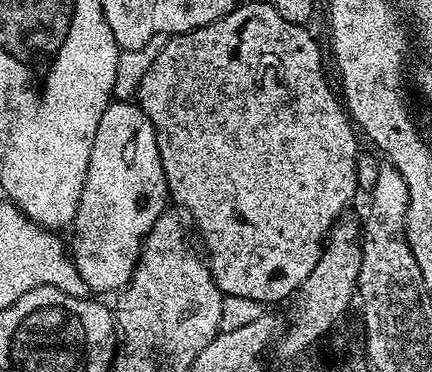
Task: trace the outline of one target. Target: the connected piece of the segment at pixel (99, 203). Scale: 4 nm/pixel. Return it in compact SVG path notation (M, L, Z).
M113 99L98 121L94 147L90 149L90 166L86 166L82 198L70 225L71 231L76 231L72 236L72 244L70 240L72 261L93 293L116 294L127 286L140 260L140 251L144 249L144 239L148 237L148 231L156 219L165 212L169 200L166 174L162 170L162 158L150 118L146 118L139 103Z

